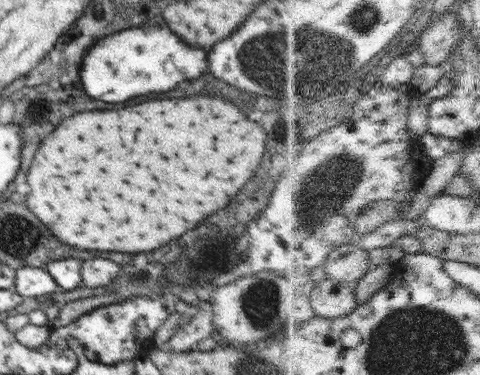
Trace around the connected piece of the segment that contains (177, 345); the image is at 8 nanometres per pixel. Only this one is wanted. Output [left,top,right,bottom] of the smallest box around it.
[168,301,213,351]

